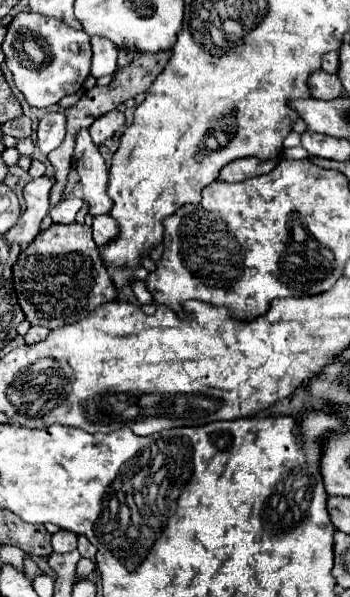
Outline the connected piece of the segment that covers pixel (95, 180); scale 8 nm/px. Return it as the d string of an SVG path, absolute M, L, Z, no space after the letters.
M82 130L76 136L72 170L76 170L80 176L82 200L88 204L88 214L90 216L108 214L112 208L112 200L104 192L108 182L108 168L98 146L92 142L88 130Z

